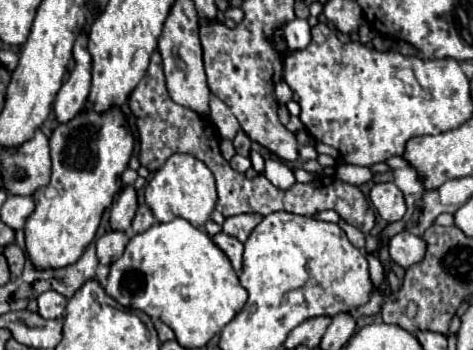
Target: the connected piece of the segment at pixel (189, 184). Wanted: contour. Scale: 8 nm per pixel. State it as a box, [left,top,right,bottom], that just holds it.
[144,154,216,226]

